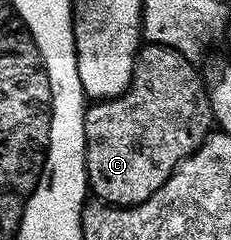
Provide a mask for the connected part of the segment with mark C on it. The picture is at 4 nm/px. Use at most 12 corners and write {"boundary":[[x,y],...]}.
{"boundary":[[144,45],[83,116],[87,185],[139,206],[212,133],[208,83]]}

